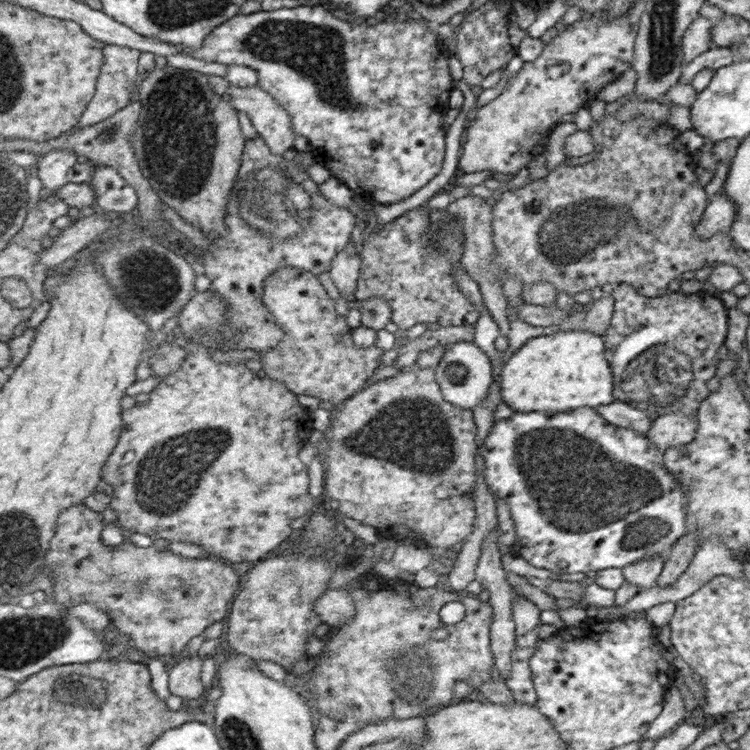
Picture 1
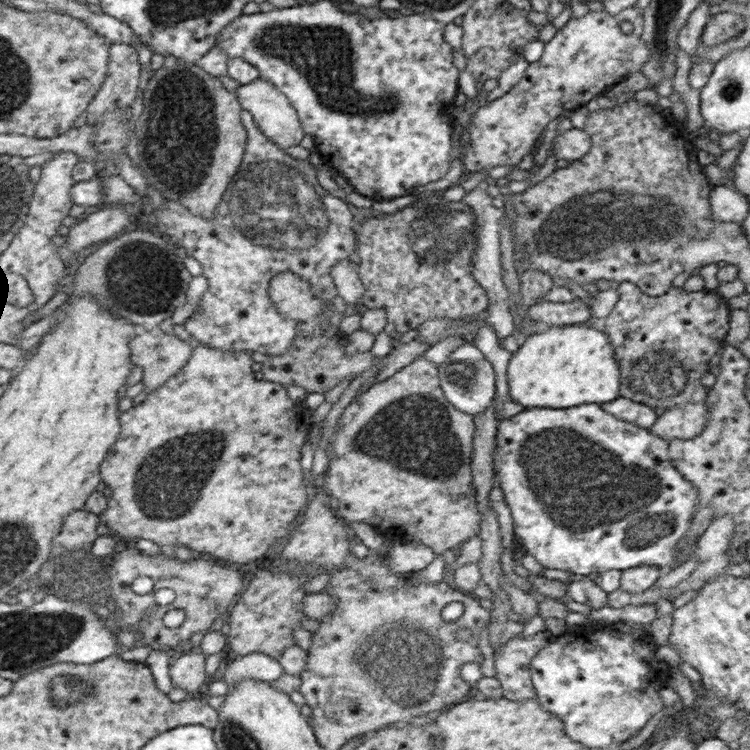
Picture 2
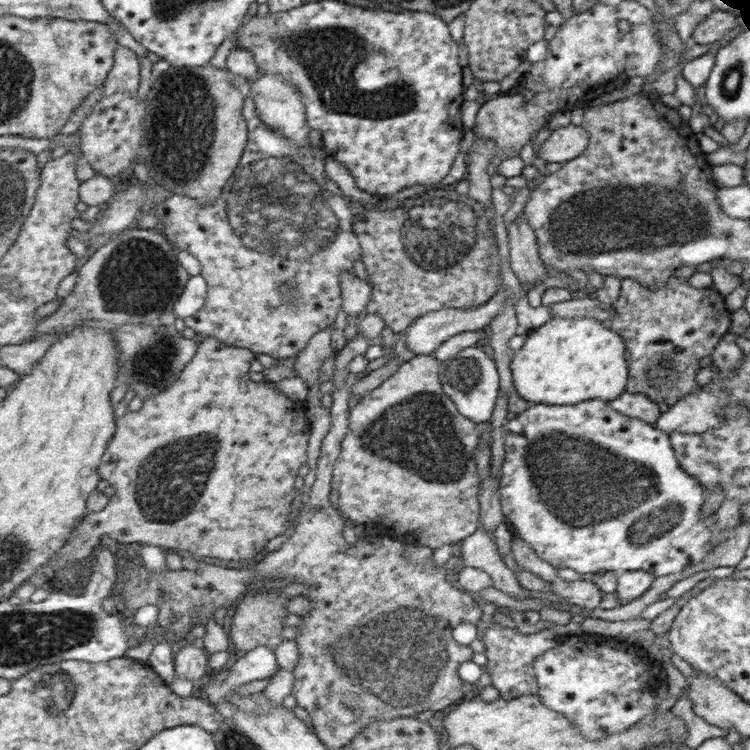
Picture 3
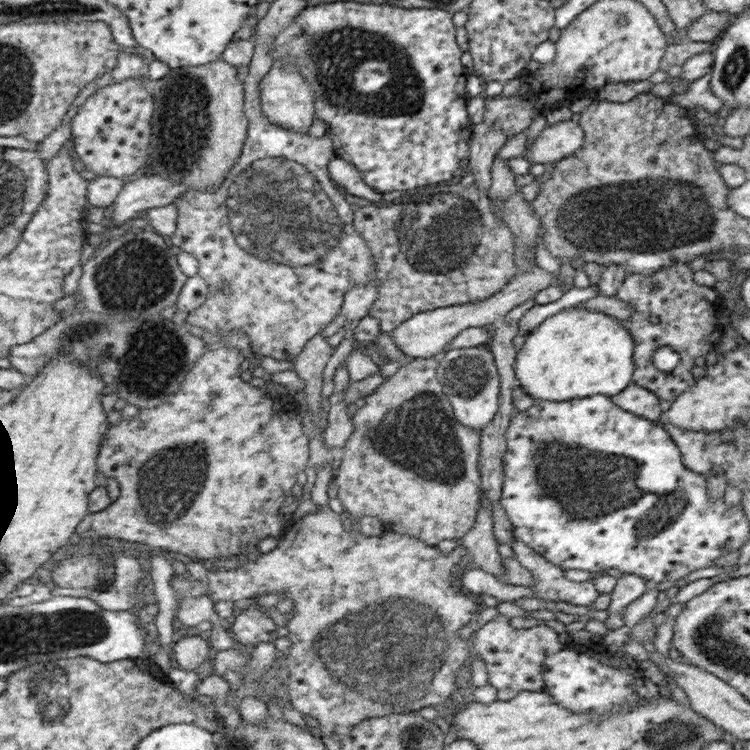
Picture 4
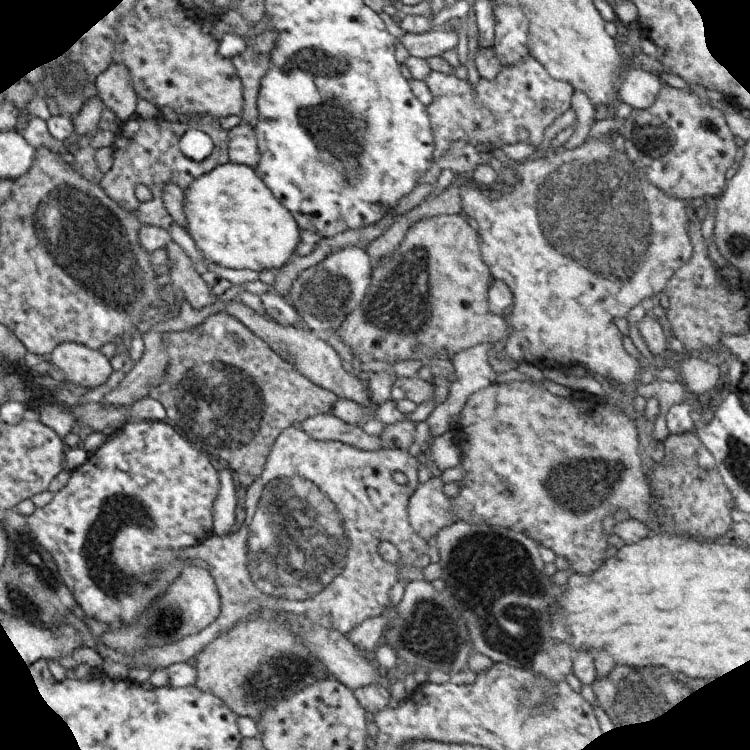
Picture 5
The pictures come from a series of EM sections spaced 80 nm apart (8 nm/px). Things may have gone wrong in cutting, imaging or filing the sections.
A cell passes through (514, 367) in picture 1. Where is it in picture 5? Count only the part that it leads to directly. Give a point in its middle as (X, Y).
(234, 219)

